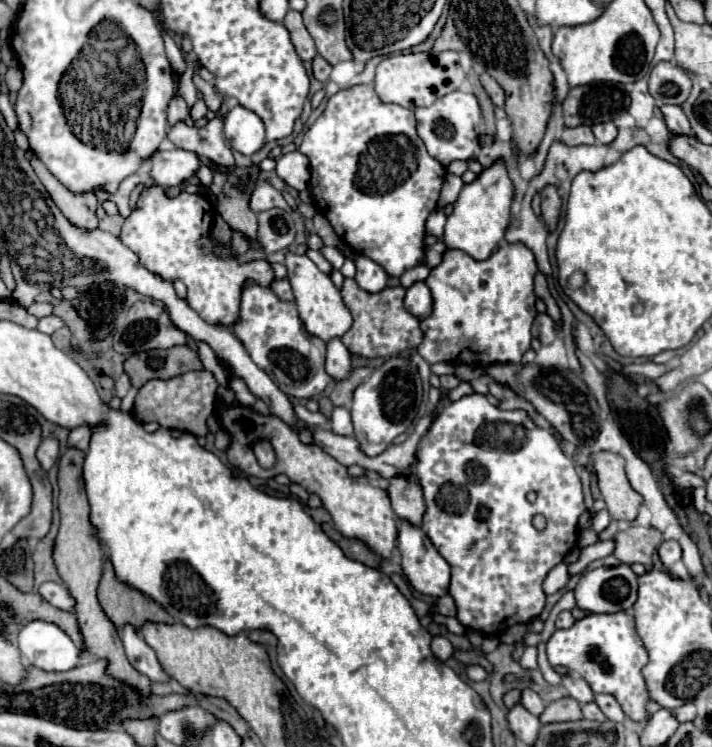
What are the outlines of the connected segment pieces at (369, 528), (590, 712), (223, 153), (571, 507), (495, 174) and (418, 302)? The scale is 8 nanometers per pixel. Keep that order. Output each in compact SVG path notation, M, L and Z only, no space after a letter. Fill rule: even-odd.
M235 406L235 408L221 408L219 418L223 428L231 436L231 444L227 448L227 458L233 466L239 470L259 476L259 478L273 478L277 474L287 474L291 482L303 486L307 492L313 492L321 498L323 506L329 510L337 530L345 538L357 538L363 540L365 546L379 558L389 560L395 546L397 546L397 516L389 504L389 496L385 490L375 488L369 484L365 476L353 478L347 474L347 468L343 464L337 464L333 456L325 454L315 444L303 444L299 440L299 434L293 432L283 420L277 420L277 416L263 416L257 414L251 408ZM255 438L267 438L271 440L275 448L277 462L273 468L265 470L259 466L255 454L251 452L251 444Z
M593 702L593 704L583 704L581 710L583 710L583 716L585 716L587 720L595 720L595 722L605 722L605 720L607 720L605 714L597 708L595 702Z
M219 116L209 120L205 128L195 128L195 126L187 126L185 122L179 122L169 128L167 138L177 148L195 152L197 156L209 158L215 164L221 164L227 168L235 164L229 144L223 136L223 120Z
M469 394L463 396L457 402L445 404L445 408L441 410L439 418L431 424L431 428L425 432L425 436L421 438L419 446L417 446L417 464L415 464L415 476L423 488L423 496L425 496L425 516L423 516L423 532L431 538L433 546L441 552L441 556L451 564L451 586L449 586L449 594L455 598L457 604L457 618L461 624L475 628L475 630L483 630L485 634L501 634L505 628L517 624L517 622L529 622L533 618L537 618L545 606L545 592L541 588L547 572L557 566L559 562L563 562L563 558L577 546L577 536L579 536L579 516L585 512L585 504L583 504L583 492L581 492L581 480L579 474L573 466L573 462L563 454L557 438L543 428L537 428L533 424L533 420L529 418L529 414L525 410L499 410L495 408L483 394ZM437 464L445 464L445 472L443 474L435 474L435 466ZM535 492L537 500L529 502L527 494ZM535 514L543 514L547 520L545 530L535 530L533 526L533 516Z
M499 160L493 164L493 168L485 170L479 180L463 186L459 200L455 202L455 210L445 224L443 242L447 250L461 250L469 254L473 260L487 260L505 236L511 200L513 200L513 184L507 176L505 164Z
M417 282L413 284L407 294L405 294L405 308L417 318L417 320L425 320L431 310L433 310L433 298L429 288L425 286L425 282Z

